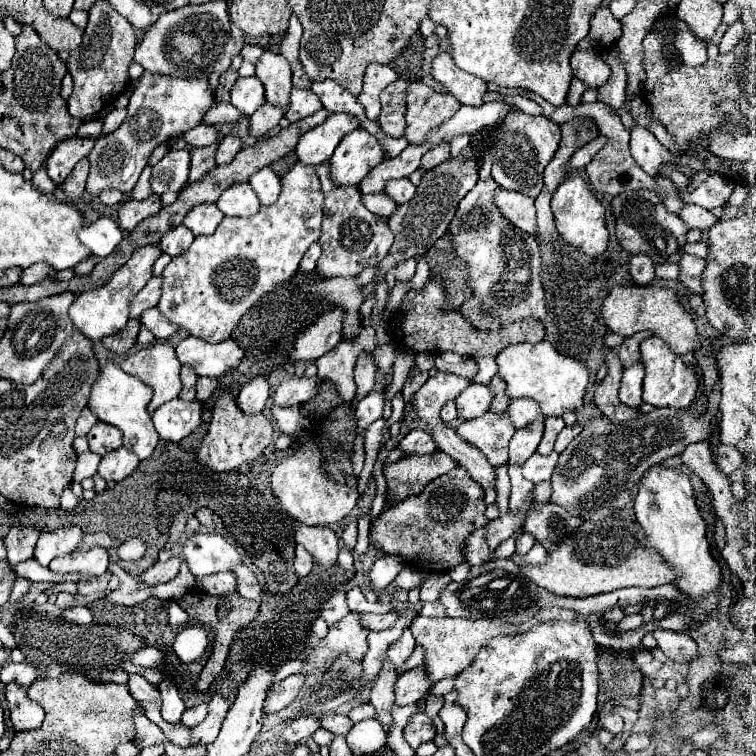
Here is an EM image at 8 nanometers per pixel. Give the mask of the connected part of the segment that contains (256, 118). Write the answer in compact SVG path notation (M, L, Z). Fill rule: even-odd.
M263 103L263 107L251 115L251 133L257 139L267 137L267 131L273 129L275 125L279 125L281 117L283 117L281 107L273 107L271 103Z

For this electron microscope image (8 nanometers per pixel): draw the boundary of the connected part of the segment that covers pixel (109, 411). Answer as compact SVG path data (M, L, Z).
M107 361L105 365L101 365L99 379L91 387L87 407L93 409L93 415L97 415L99 421L119 427L123 431L123 447L133 451L143 461L153 455L155 445L159 441L159 435L151 423L151 415L147 413L149 401L151 401L151 389L141 379L127 375L117 363Z

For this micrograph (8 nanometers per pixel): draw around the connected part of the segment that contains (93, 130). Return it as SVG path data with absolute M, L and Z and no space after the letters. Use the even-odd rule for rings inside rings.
M89 119L89 121L83 121L83 125L79 127L79 137L101 137L103 135L103 119Z

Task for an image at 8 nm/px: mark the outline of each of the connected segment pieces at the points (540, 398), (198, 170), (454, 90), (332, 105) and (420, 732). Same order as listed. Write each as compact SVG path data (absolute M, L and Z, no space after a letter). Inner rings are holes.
M541 341L537 345L531 343L511 345L497 355L497 365L499 365L499 375L507 383L507 395L511 399L521 399L521 397L535 399L547 417L561 417L565 411L577 413L583 407L589 383L587 367L575 357L561 355L547 341Z
M217 145L191 149L191 171L189 171L187 183L199 181L207 171L215 167L215 151L217 151Z
M439 53L433 59L431 77L445 89L445 93L453 95L461 105L479 107L483 103L483 93L487 91L487 83L459 69L449 53Z
M327 79L327 81L315 81L311 85L311 91L321 99L323 107L331 113L349 113L355 115L363 125L367 123L365 117L365 109L361 107L361 103L347 91L343 89L339 83Z
M419 711L417 715L413 715L413 717L409 719L409 723L405 725L405 741L407 741L413 749L417 749L419 745L431 741L435 735L437 735L435 725L433 725L433 721L427 717L425 711Z

